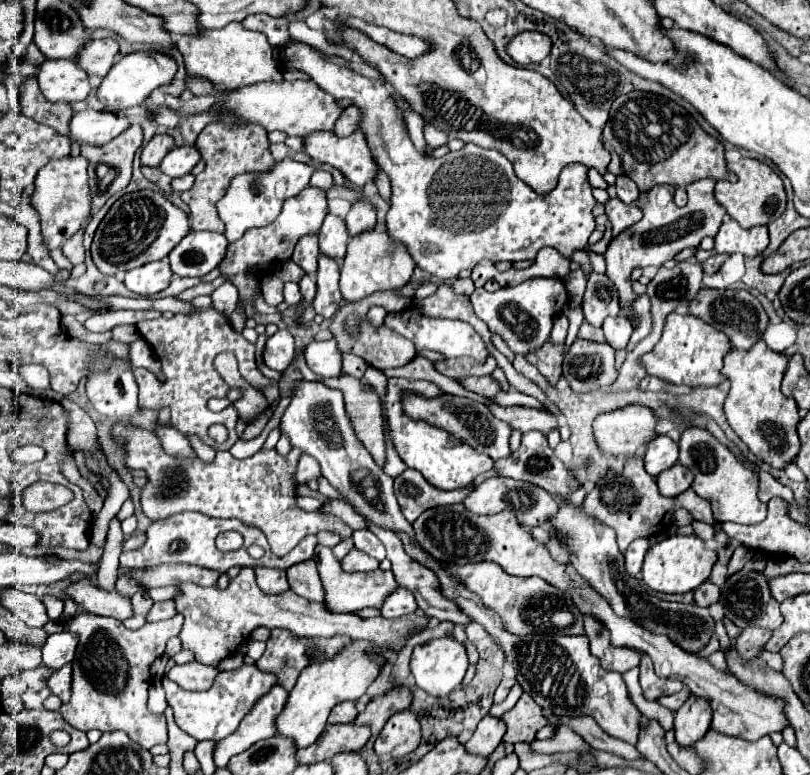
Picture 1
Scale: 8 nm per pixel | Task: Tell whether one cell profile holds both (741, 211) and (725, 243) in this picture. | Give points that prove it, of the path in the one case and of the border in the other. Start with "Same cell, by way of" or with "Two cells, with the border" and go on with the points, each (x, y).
Two cells, with the border (727, 216), (732, 217), (733, 220), (736, 220), (745, 229), (761, 225), (767, 226)

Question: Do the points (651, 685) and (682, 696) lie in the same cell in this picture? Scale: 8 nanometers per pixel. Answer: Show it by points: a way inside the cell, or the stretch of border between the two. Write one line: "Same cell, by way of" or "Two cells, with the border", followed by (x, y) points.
Two cells, with the border (658, 701), (659, 699), (662, 699), (662, 696), (669, 696), (685, 689)

